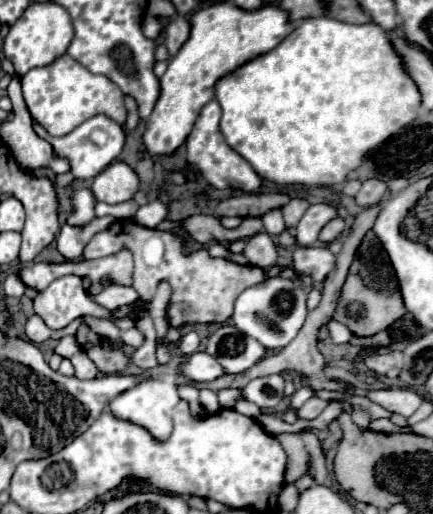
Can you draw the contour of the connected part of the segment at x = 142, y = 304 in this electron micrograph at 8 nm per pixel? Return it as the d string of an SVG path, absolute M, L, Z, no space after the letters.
M139 298L139 300L137 300L137 302L133 302L133 304L119 306L119 308L111 310L111 316L113 316L113 318L117 318L117 320L121 320L121 318L131 318L131 320L135 322L135 320L139 318L139 312L143 312L143 310L147 310L147 308L149 308L147 300Z

